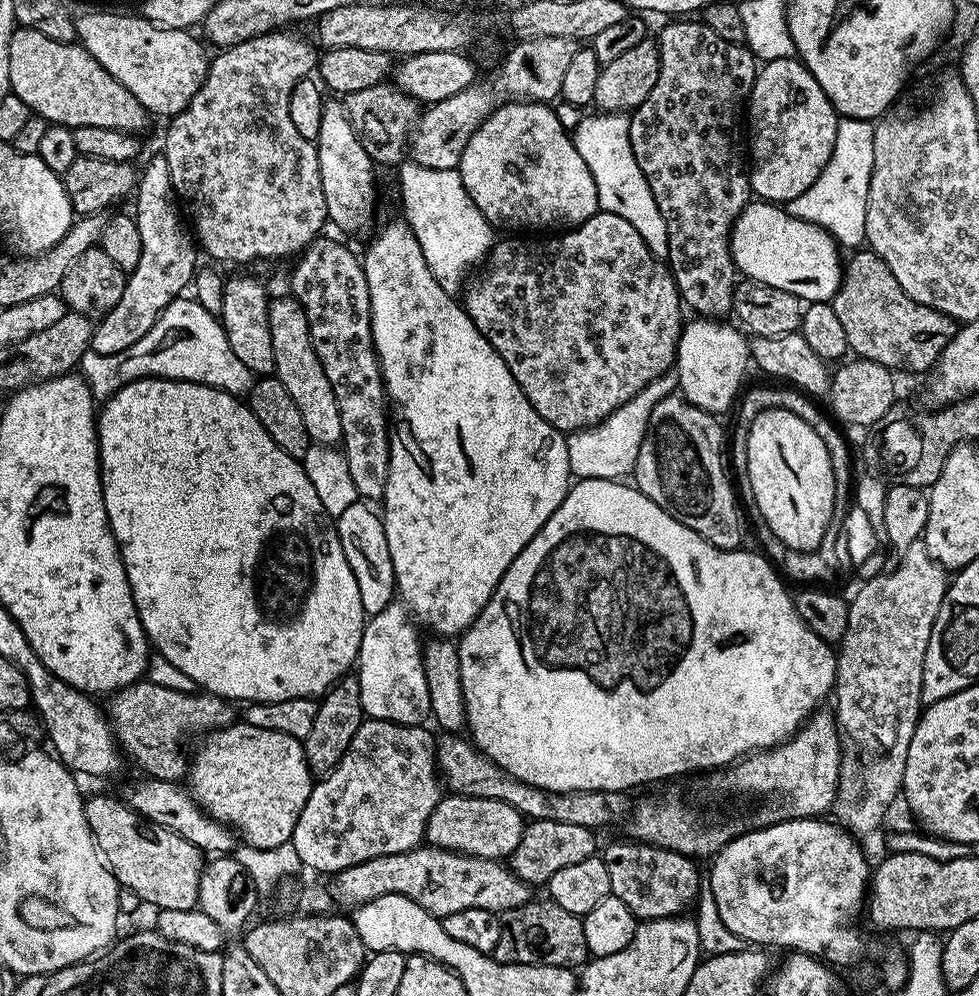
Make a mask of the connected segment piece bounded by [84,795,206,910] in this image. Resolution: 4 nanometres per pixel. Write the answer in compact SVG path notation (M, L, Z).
M88 796L84 802L86 822L96 839L96 847L100 849L104 863L114 874L116 883L121 888L129 888L145 905L153 904L159 910L190 910L198 905L198 882L204 873L205 853L195 848L186 838L174 834L157 824L151 824L143 816L137 814L123 799L116 796Z

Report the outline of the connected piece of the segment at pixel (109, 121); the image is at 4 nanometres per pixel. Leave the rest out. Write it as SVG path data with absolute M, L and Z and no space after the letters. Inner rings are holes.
M17 27L10 38L10 89L11 95L22 98L26 106L35 115L42 117L49 124L65 124L68 128L78 126L106 126L110 130L122 130L133 134L143 133L143 128L150 120L150 113L96 61L79 43L63 44L38 34L38 30Z

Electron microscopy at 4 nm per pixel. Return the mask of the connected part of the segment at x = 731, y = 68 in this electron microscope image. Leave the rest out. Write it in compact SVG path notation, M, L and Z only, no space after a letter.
M676 18L673 24L668 24L658 35L660 45L660 69L658 70L658 82L654 82L654 90L646 94L646 102L642 102L631 113L628 122L628 137L630 146L634 150L634 158L638 162L638 170L646 178L650 190L654 194L654 202L658 202L658 210L662 210L662 218L666 218L666 234L668 235L668 254L666 263L671 271L674 282L680 291L681 301L693 308L695 315L700 318L709 315L708 308L721 308L726 314L732 312L732 292L738 283L736 263L732 261L732 228L736 219L742 214L742 210L750 203L750 172L746 167L746 148L740 145L740 120L742 124L742 109L746 101L752 95L752 87L756 81L758 60L753 56L751 47L744 48L743 43L735 44L726 42L726 38L718 38L714 30L707 28L702 22L692 18Z

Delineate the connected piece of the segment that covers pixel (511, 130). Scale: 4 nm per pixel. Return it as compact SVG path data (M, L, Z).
M521 100L495 108L478 125L470 142L466 142L466 150L462 150L458 171L462 186L466 186L466 194L470 194L474 206L478 206L489 224L497 229L567 230L576 228L589 220L595 212L601 211L598 190L586 162L582 162L582 154L578 154L573 137L565 132L562 122L558 122L555 107L547 103Z

